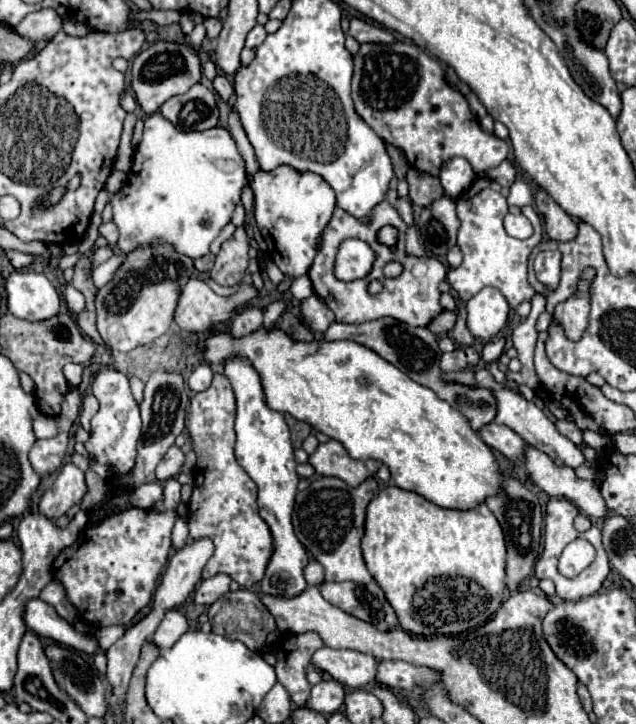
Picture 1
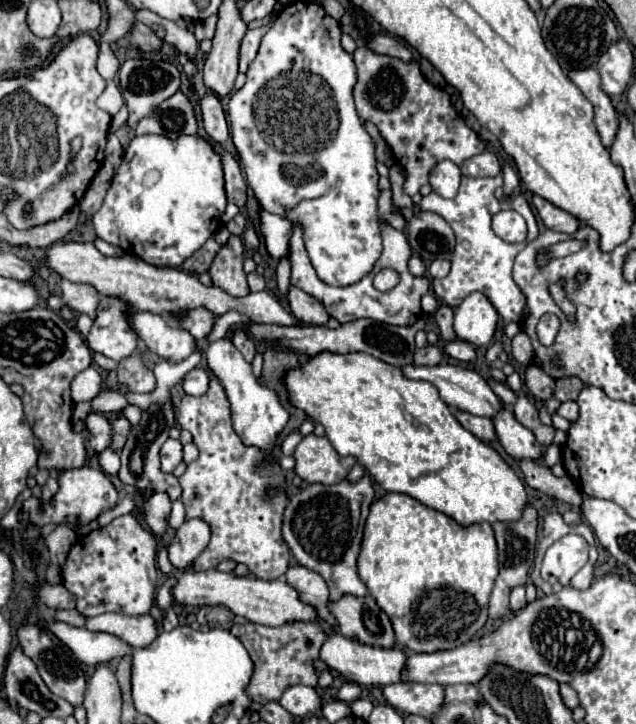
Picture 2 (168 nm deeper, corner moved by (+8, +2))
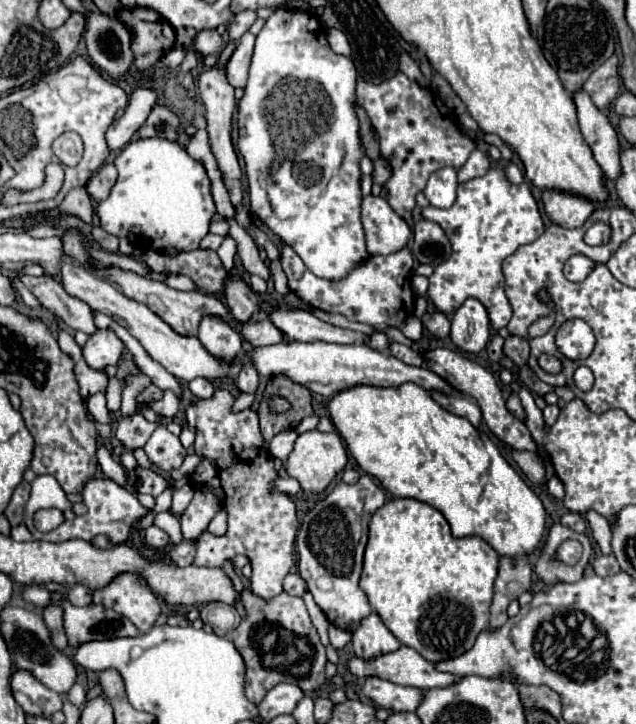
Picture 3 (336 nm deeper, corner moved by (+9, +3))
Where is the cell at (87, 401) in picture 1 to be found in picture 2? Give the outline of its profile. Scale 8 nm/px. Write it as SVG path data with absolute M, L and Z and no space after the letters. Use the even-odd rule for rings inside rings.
M89 412L85 426L87 426L87 432L89 432L89 436L87 436L89 446L95 452L101 452L111 444L111 426L103 416L99 416L97 412Z

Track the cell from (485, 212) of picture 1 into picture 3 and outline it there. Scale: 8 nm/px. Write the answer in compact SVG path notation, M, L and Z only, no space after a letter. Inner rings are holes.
M492 165L484 177L476 177L458 185L458 199L450 209L426 207L422 217L438 223L452 243L452 255L434 267L428 297L444 315L452 315L468 297L478 299L490 317L490 325L498 331L508 325L512 307L504 293L502 261L520 245L532 243L542 235L544 221L538 201L528 183L514 185L506 179L504 169Z

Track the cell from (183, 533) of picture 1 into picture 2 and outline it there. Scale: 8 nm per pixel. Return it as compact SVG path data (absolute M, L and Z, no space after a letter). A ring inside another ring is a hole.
M175 500L175 502L173 502L171 516L169 516L169 528L177 530L183 522L185 522L185 508L183 508L183 502L181 502L181 500Z

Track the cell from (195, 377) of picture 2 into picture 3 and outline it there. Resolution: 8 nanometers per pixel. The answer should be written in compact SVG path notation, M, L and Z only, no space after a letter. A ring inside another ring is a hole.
M194 379L194 381L190 381L190 391L198 399L210 399L214 395L214 385L208 379Z

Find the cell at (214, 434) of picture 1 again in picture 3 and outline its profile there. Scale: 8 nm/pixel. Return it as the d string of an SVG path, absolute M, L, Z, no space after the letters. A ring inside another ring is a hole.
M218 389L212 399L198 399L198 401L196 401L194 405L190 405L188 411L186 411L186 421L188 421L188 425L192 425L194 431L196 431L194 449L196 449L196 453L204 455L204 461L202 461L202 463L196 467L196 471L194 471L192 483L194 483L194 485L202 485L202 483L208 485L208 487L214 491L214 495L216 495L216 497L226 505L226 509L228 509L228 533L226 533L224 537L216 537L216 535L212 535L212 533L202 533L200 539L196 542L196 555L193 564L200 567L222 567L226 560L236 555L246 555L252 567L252 577L250 577L250 589L252 589L252 593L258 595L258 597L262 597L262 599L272 599L272 597L276 597L276 595L282 593L282 581L284 581L284 577L290 573L290 567L294 565L294 537L296 537L296 527L298 527L296 507L294 507L294 503L292 503L292 499L290 499L288 495L280 495L280 493L272 493L272 491L270 491L270 481L276 479L278 473L276 473L276 469L274 469L274 459L272 459L272 455L270 455L270 451L268 451L268 443L266 443L266 441L262 439L262 435L260 435L258 415L256 415L252 409L244 409L244 411L240 411L240 413L232 413L232 411L230 411L232 401L234 401L234 397L232 397L228 391Z

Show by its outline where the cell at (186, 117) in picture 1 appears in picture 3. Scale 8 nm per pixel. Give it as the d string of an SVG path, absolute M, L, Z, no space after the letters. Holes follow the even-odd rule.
M154 107L146 123L140 127L138 137L162 137L174 141L178 137L178 129L180 119L176 113L172 113L168 107Z

